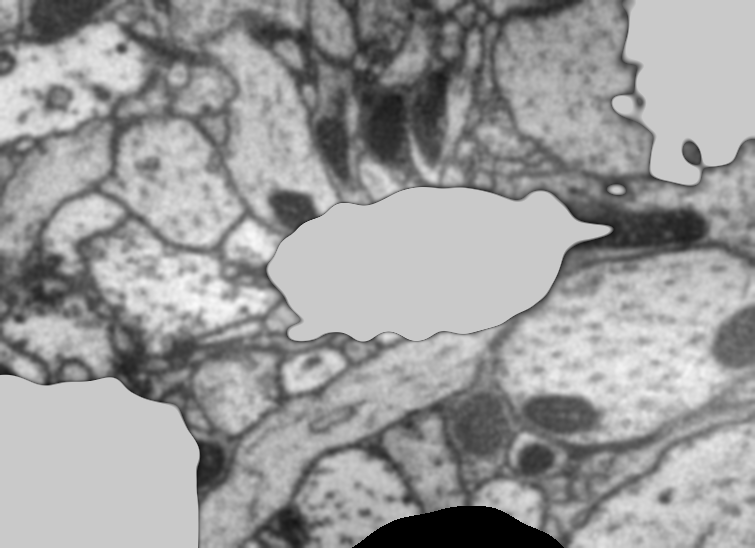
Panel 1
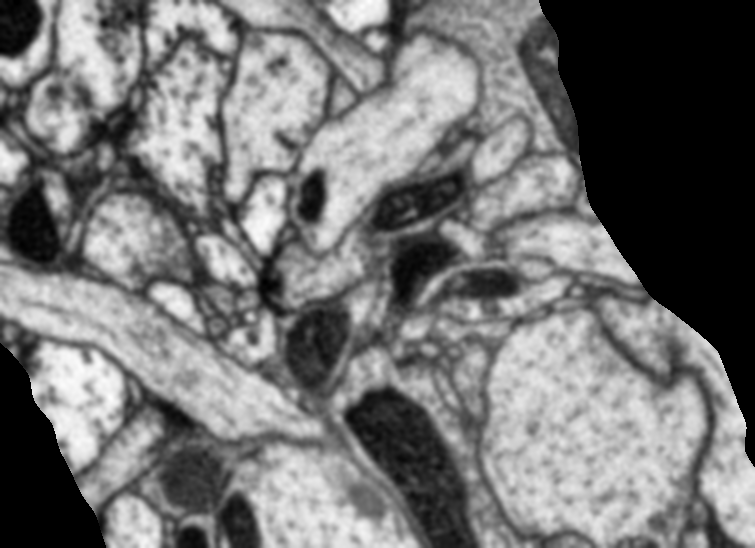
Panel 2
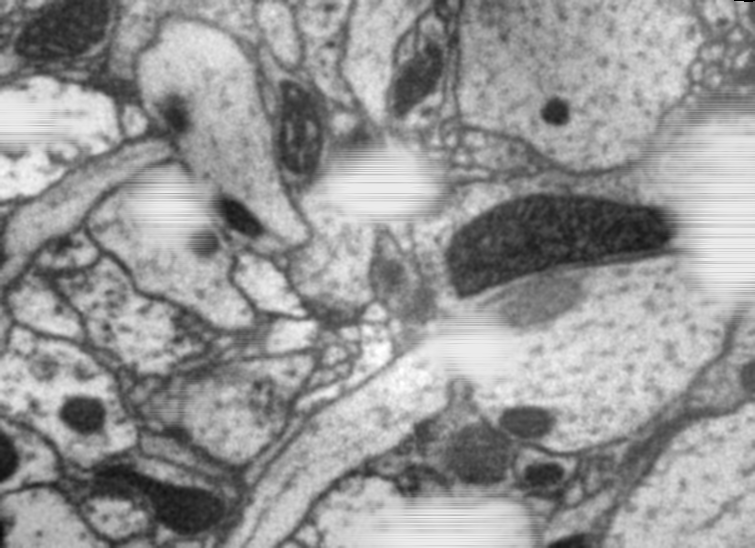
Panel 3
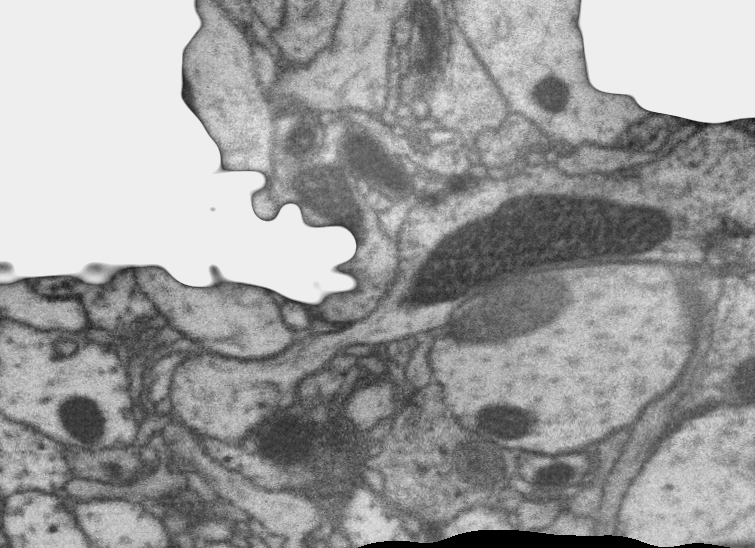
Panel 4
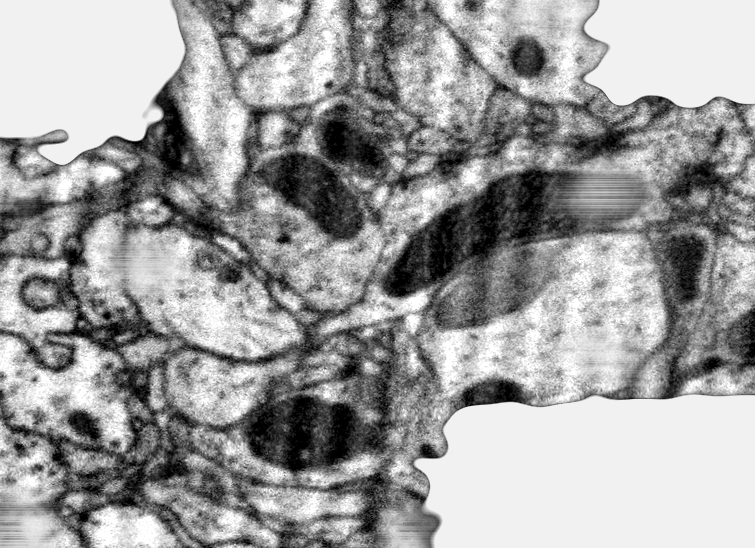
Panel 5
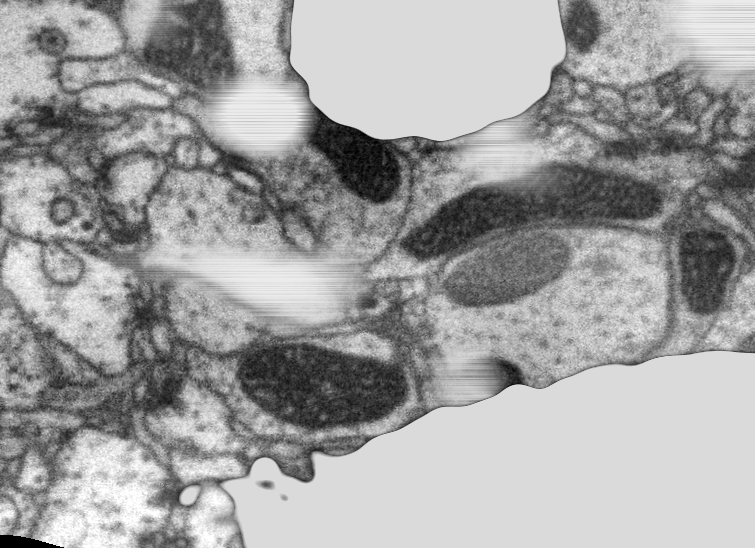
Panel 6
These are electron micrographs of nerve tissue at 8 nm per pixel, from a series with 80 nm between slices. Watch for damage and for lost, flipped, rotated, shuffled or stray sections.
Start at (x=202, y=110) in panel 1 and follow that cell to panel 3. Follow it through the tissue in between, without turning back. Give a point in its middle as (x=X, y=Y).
(x=59, y=212)

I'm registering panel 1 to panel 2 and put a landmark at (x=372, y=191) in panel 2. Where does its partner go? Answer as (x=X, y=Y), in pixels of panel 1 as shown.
(x=305, y=143)

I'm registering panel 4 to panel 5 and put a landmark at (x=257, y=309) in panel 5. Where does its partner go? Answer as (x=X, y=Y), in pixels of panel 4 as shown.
(x=263, y=315)

